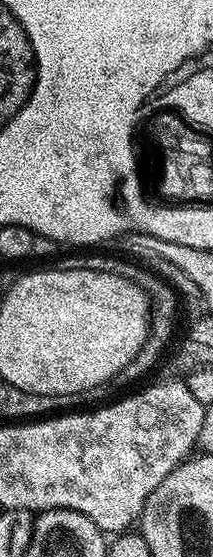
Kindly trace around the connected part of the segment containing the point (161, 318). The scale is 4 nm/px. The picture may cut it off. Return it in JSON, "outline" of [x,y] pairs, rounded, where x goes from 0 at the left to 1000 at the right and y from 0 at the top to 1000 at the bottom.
{"outline":[[[329,452],[315,454],[329,456],[315,463],[277,461],[263,478],[282,485],[394,481],[399,485],[484,485],[488,488],[559,492],[582,496],[582,503],[634,506],[704,533],[704,594],[676,610],[676,625],[657,625],[648,637],[568,664],[545,680],[549,691],[610,693],[643,679],[676,677],[723,655],[728,662],[746,655],[751,645],[784,634],[779,619],[793,618],[798,605],[817,600],[817,576],[836,571],[836,528],[770,501],[737,499],[714,487],[681,485],[667,478],[643,478],[643,474],[667,476],[643,469],[629,469],[634,472],[587,470],[573,463],[531,463],[516,456],[460,454],[479,452]]]}

